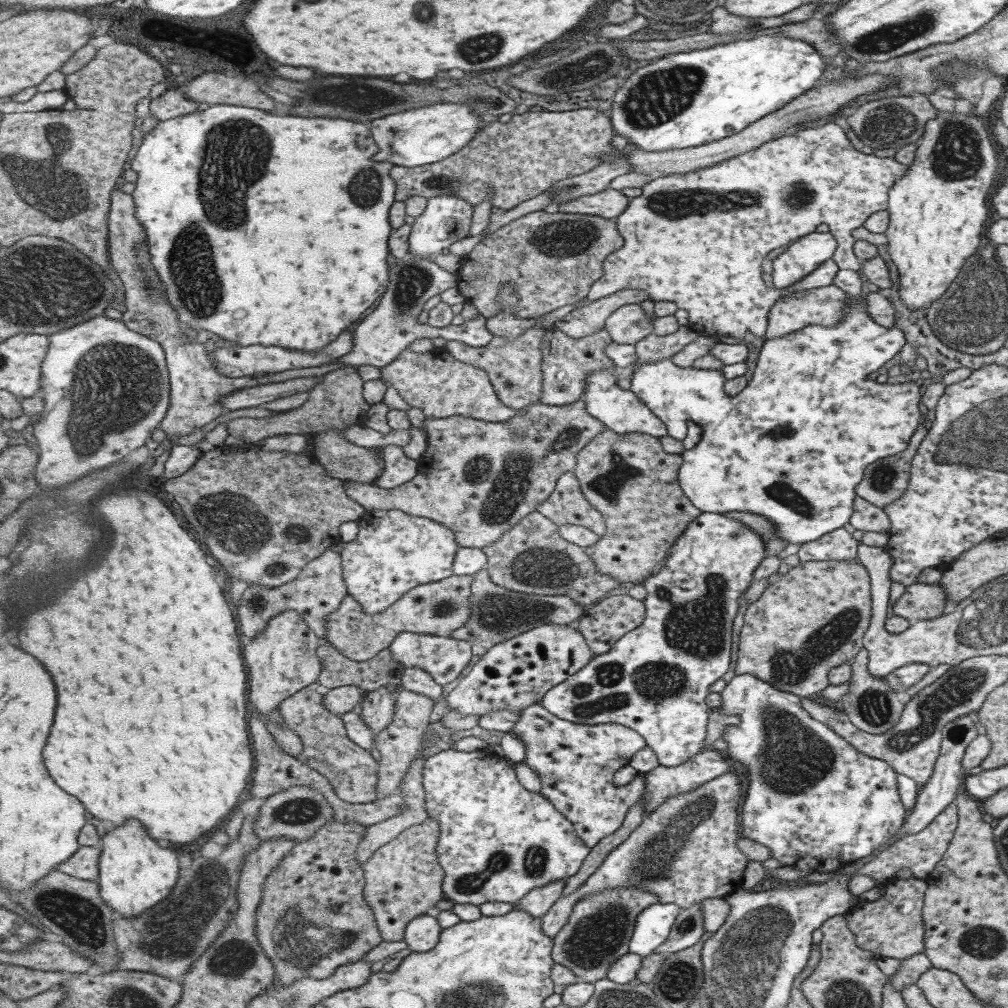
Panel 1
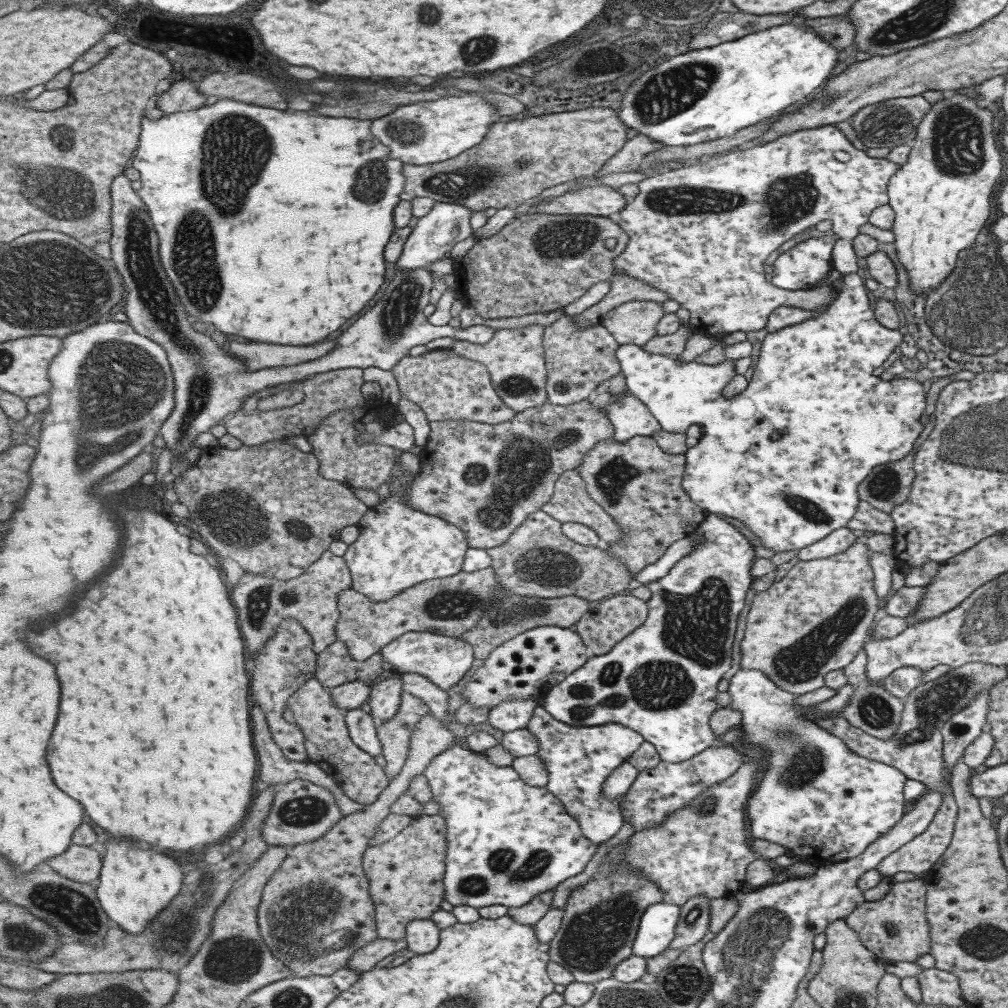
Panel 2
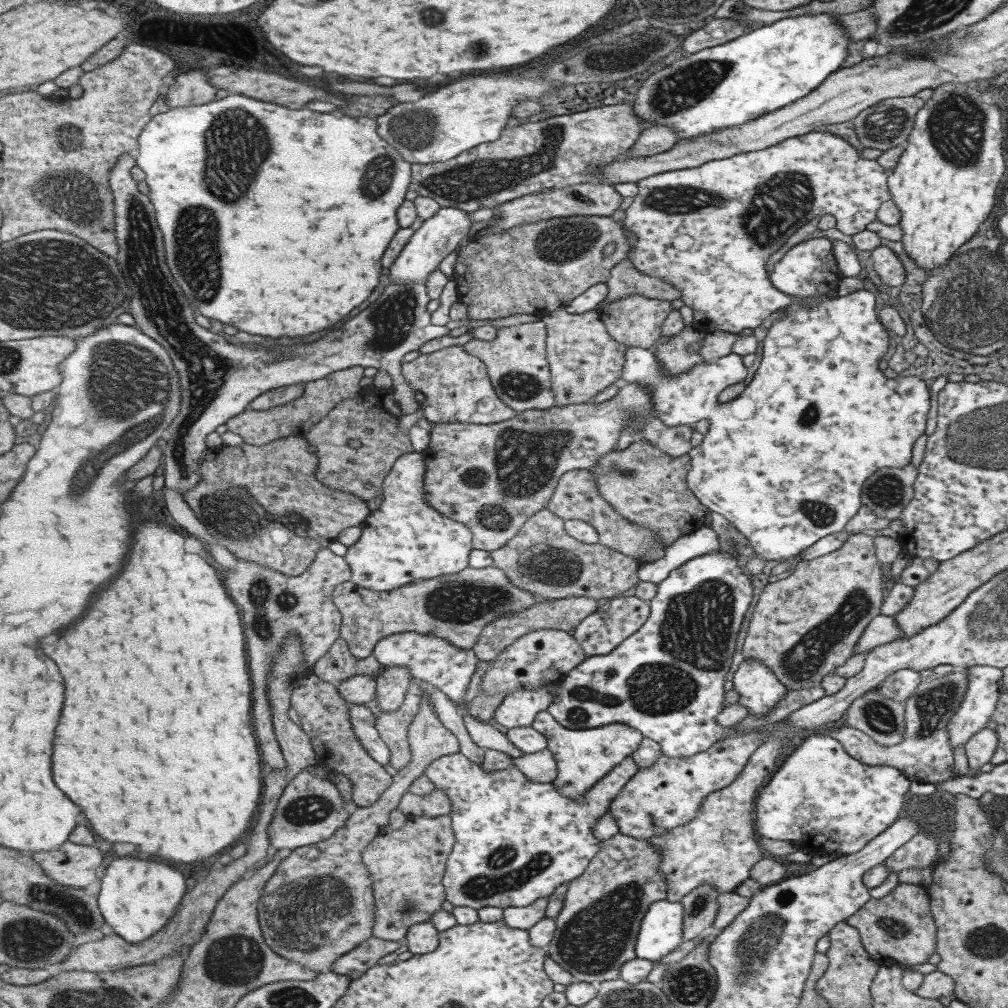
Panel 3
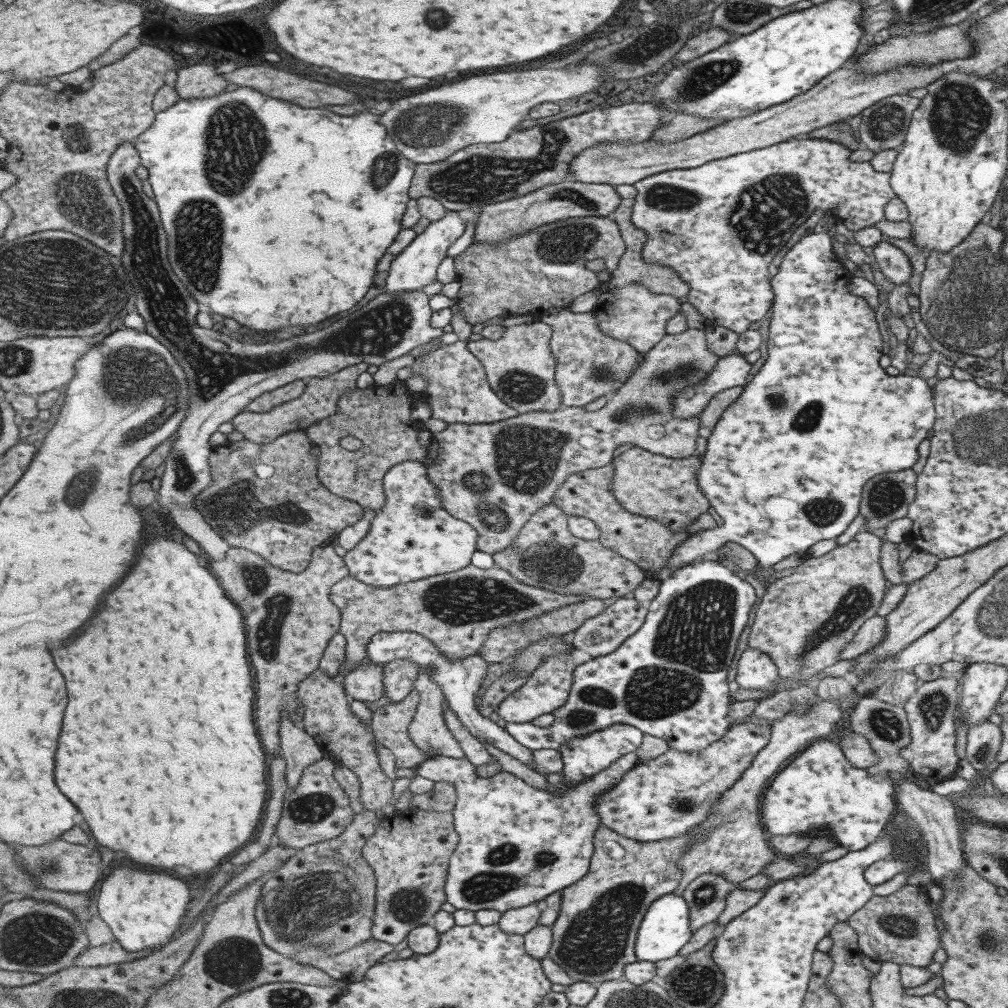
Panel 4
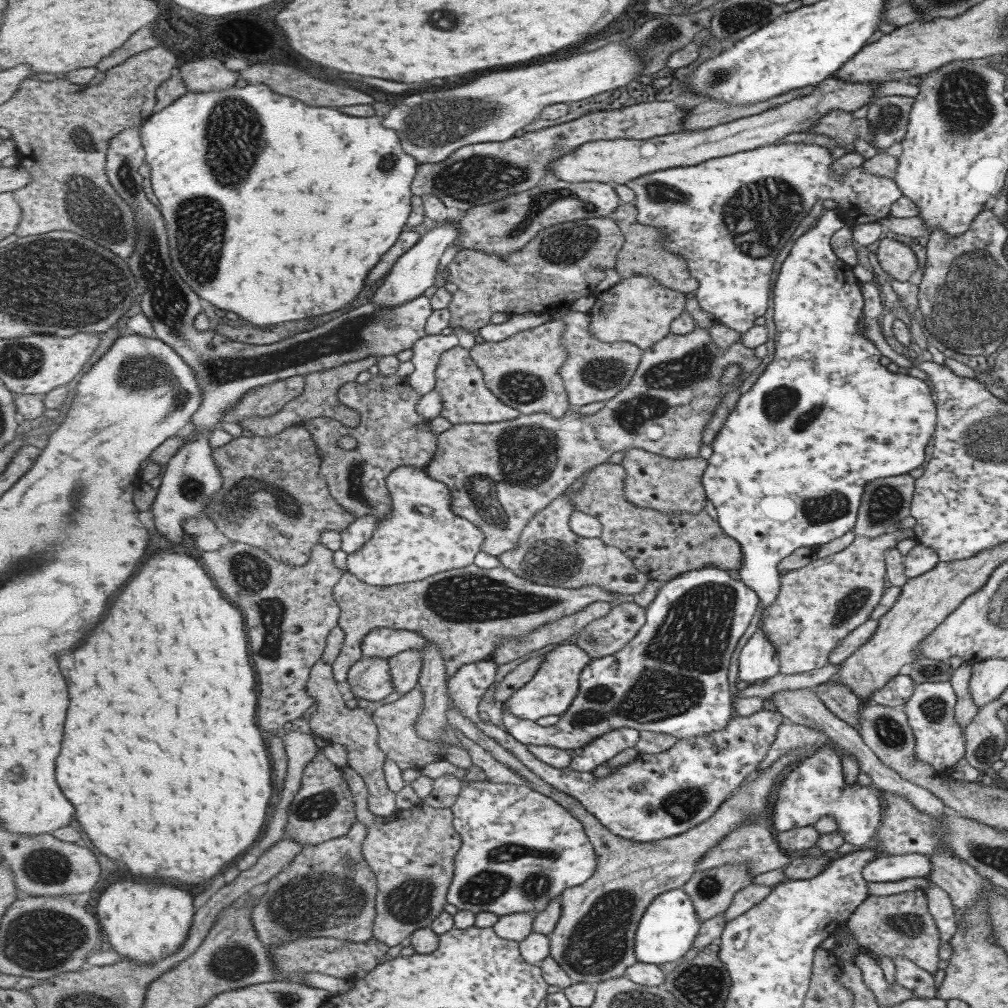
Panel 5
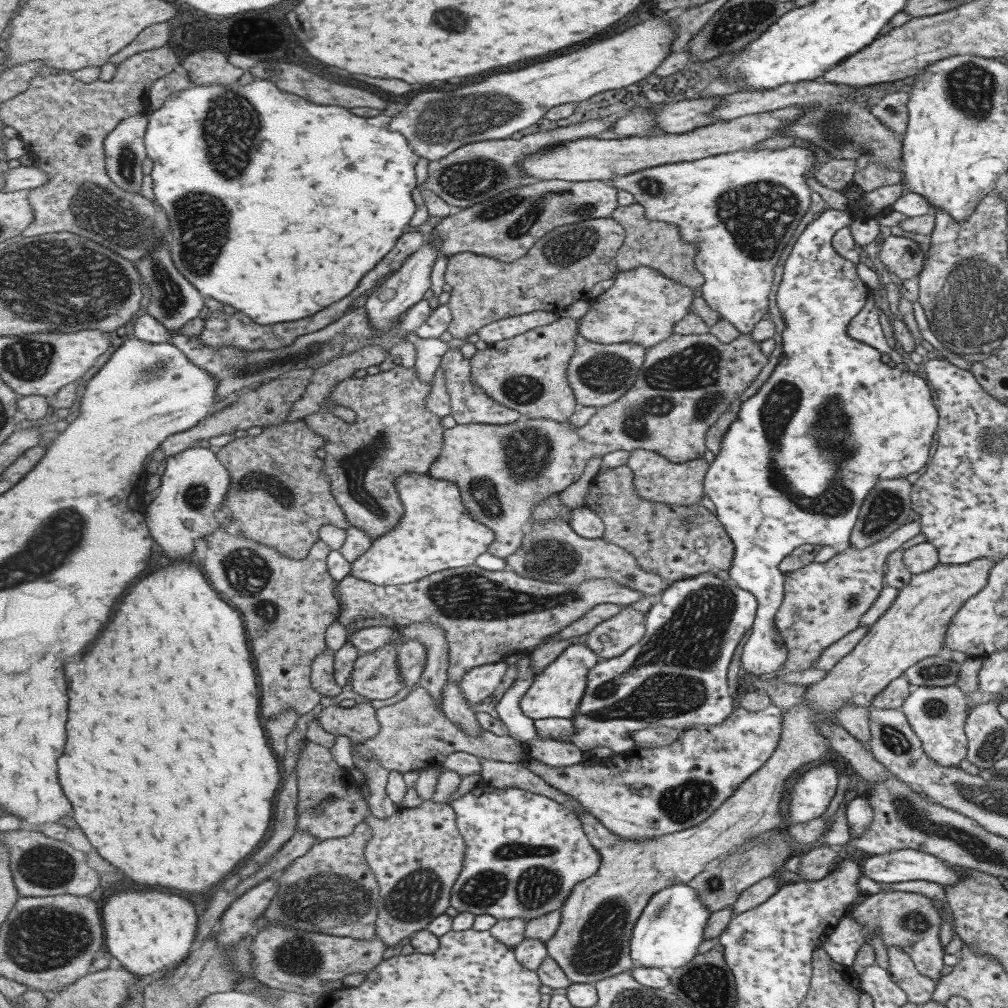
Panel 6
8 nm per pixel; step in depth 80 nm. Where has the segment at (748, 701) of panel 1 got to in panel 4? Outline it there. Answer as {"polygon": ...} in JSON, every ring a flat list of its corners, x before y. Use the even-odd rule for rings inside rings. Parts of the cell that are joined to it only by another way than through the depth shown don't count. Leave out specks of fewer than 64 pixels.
{"polygon":[[746,648,735,666,735,682,743,690,774,690,778,679,776,666,771,659,756,648],[833,737,815,740,807,748,796,753,773,778,773,781,762,792,763,798,759,800,761,814,760,821,768,836,783,836,784,834,806,834,817,837,815,832,827,826,827,835,848,851,864,849,870,842,880,836,888,828,890,817,896,808,894,781,902,782,901,774,882,771,870,773,869,770,853,768,840,750]]}

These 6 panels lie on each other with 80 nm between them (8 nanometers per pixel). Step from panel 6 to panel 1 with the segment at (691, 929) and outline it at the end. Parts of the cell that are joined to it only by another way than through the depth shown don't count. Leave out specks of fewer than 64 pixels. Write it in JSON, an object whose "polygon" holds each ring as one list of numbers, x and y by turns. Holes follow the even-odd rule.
{"polygon":[[655,903,637,919,637,930,632,930,628,942,629,952,647,956,667,940,680,908,673,903]]}

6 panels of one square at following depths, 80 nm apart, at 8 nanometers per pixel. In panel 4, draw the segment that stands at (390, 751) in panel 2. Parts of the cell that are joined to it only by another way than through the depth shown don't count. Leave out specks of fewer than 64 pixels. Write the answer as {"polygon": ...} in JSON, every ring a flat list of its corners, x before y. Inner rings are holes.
{"polygon":[[414,689,405,700,390,702,375,710,372,716,372,728,377,741,393,752,399,769,413,770,428,759,428,754,413,743,409,733,419,705,420,697]]}

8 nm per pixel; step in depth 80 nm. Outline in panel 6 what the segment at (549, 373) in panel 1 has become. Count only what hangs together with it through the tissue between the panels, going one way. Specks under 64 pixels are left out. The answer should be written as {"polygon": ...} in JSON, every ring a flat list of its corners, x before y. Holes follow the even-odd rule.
{"polygon":[[579,333,576,336,576,353,568,370,568,381,572,384,573,393,581,407,604,407,623,397,632,389,637,373,643,368,646,348,637,343,620,342,601,344,585,338]]}

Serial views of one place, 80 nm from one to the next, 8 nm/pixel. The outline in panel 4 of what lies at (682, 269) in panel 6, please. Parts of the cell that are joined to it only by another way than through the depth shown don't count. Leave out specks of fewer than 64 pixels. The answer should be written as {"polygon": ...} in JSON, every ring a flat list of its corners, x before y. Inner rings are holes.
{"polygon":[[619,206,613,214,610,214,610,218,613,219,617,226,621,236,623,236,625,242,625,252,620,257,620,263,617,266,615,273,615,282,611,282,611,286,608,290,621,289,627,285,633,285,635,283,643,285,647,291,651,291,655,294,669,295,679,299,689,292,689,287,677,277,677,273,669,267,661,267,657,263,645,263,645,260,641,259,641,250,643,250,643,244,646,239,644,230,639,230,636,226,632,225,631,221,632,207]]}

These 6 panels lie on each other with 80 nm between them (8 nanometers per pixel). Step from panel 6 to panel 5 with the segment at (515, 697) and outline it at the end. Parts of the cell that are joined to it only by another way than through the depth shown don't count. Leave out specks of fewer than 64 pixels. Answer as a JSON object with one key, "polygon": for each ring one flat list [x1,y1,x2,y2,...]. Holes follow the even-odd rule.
{"polygon":[[706,566,699,570,678,574,676,577,673,577,671,581,667,581,658,587,653,600,645,607,645,622,641,625,637,634,635,634,625,646,622,646,621,650,614,652,611,656,593,659,591,664,585,668,580,678,580,692,576,696,576,700,573,701,567,713,559,714,559,722,555,724,555,726,541,726,533,720,519,718,508,712,508,710,504,708,504,705,502,705,502,722,506,732,509,732,515,740,519,740,519,742,525,744,525,746,555,746,561,748,561,750,575,750,589,746,593,740,597,740,597,738,601,738,605,736,605,734,615,733,616,730,625,728,631,728,638,732,650,731,665,733,675,736,677,741,697,737,697,734,701,736,705,735,705,733,725,729,727,721,733,717,732,703,734,701,734,697,729,695,730,686,727,685,726,679,729,658,731,658,731,652,735,650,735,646,737,646,737,642,739,642,739,637,743,634,745,628,749,626,749,622,751,622,751,618,753,618,753,612,755,612,755,608,757,608,757,602,758,596,753,590,745,586,741,581,730,578,726,570,721,570,714,566]]}

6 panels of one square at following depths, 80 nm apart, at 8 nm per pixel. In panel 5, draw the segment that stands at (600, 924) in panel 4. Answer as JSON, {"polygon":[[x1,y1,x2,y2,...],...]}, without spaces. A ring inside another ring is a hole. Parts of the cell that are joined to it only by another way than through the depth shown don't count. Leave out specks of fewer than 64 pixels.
{"polygon":[[456,706,450,707,448,722,450,726,455,725,457,730,467,735,467,738,475,740,484,750,515,771,517,775,526,778,534,790,555,798,584,822,597,853,597,871,592,878,589,878,589,881,579,886,572,886,562,894,562,915,555,930,550,934,550,955,575,983,586,982,596,986,600,982,621,977,628,966,636,964,634,934,639,919,651,900,658,894,683,886,693,876,701,855,714,847,721,837,726,837,727,833,735,830,741,823,761,819,768,824,771,814,769,795,773,796,773,789,778,784,777,776,785,775,785,768,789,764,807,758,808,753,814,749,814,747,803,748,783,754,781,759,771,763,765,771,757,773,753,781,744,781,721,803,713,815,697,826,676,834,675,837,659,841,635,842,614,835,613,831,609,830,595,815,588,812,579,800,561,792,537,776,519,761,516,755,498,744,491,736,485,735]]}

